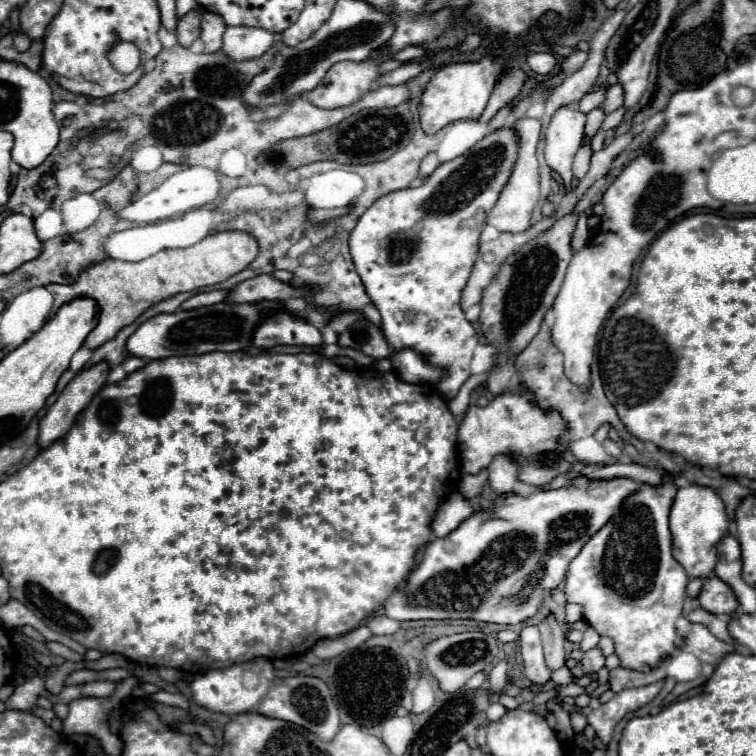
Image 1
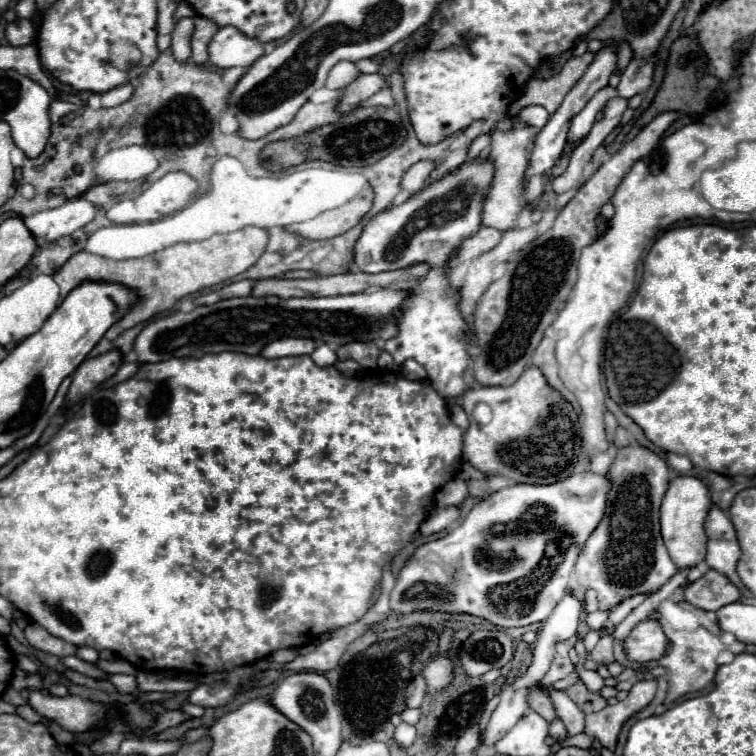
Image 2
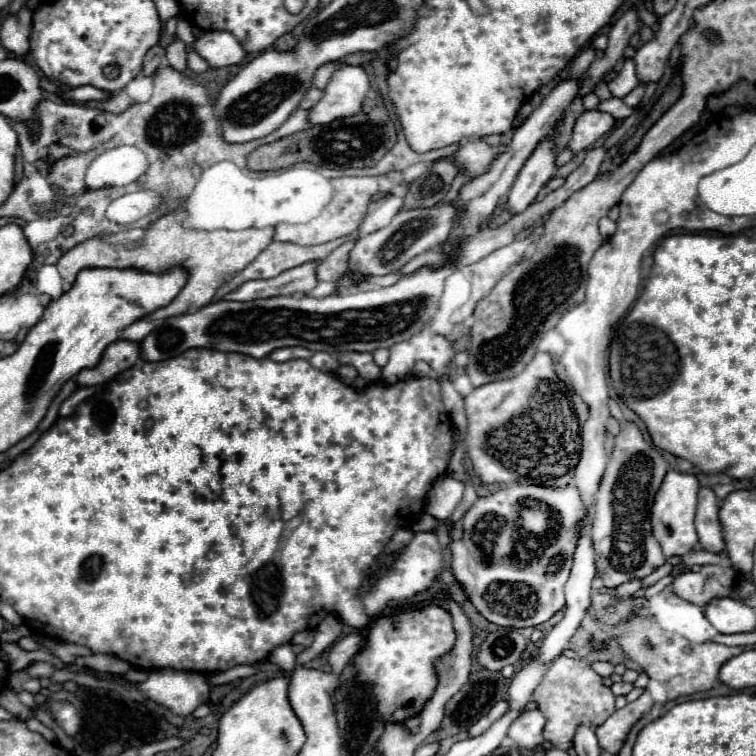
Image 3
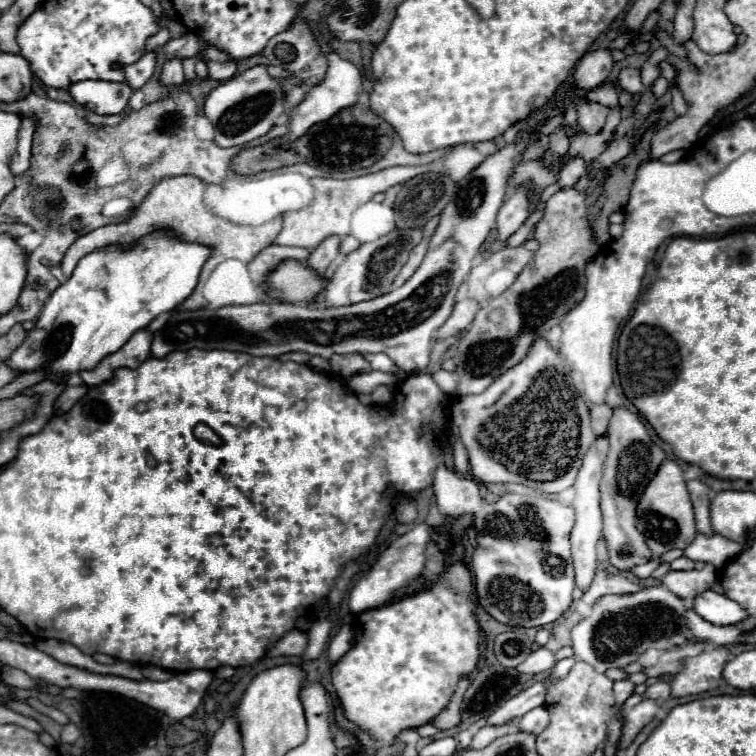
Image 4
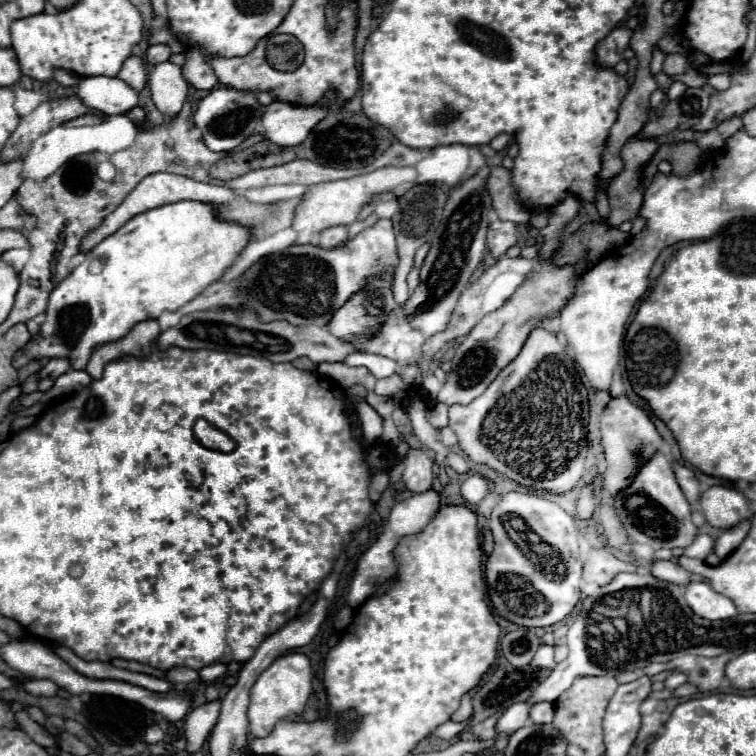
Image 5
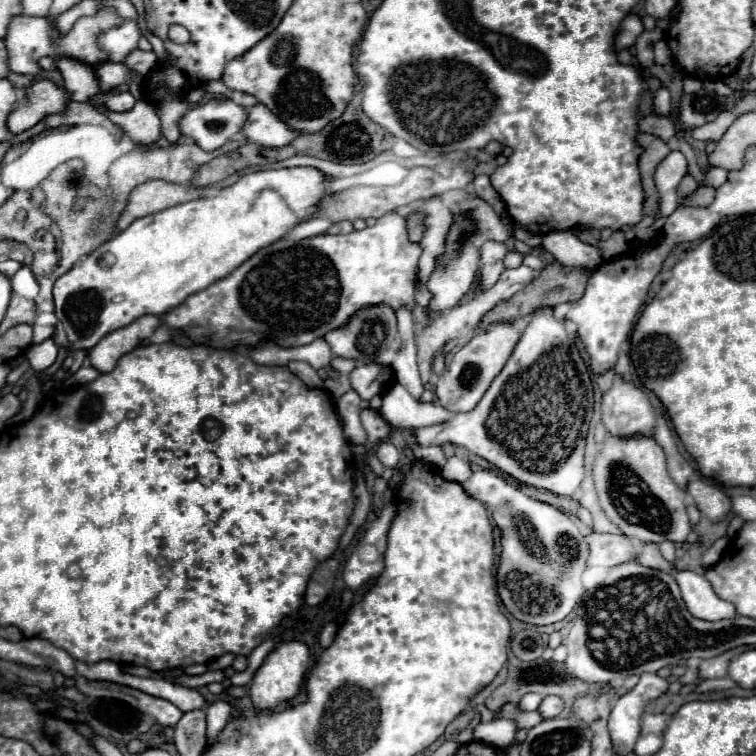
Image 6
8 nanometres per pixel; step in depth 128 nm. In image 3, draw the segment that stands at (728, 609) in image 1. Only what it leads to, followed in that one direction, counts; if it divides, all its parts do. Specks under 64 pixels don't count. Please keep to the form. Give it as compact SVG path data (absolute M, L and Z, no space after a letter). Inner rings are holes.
M728 564L702 566L698 572L682 572L674 578L674 592L692 604L706 606L712 598L728 596L736 584L736 572Z

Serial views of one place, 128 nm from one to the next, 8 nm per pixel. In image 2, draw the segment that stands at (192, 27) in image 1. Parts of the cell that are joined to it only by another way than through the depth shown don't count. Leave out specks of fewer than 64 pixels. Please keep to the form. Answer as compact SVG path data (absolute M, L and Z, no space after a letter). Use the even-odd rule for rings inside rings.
M182 18L172 32L170 52L178 62L186 62L190 58L190 38L192 38L192 18Z

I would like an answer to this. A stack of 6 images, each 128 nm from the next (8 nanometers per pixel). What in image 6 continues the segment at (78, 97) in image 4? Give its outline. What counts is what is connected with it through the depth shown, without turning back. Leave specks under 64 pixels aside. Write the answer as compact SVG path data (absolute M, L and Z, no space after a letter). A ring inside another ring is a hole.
M104 92L100 96L100 104L108 106L114 112L126 112L136 104L136 98L130 92L122 92L122 94L114 94L114 92Z

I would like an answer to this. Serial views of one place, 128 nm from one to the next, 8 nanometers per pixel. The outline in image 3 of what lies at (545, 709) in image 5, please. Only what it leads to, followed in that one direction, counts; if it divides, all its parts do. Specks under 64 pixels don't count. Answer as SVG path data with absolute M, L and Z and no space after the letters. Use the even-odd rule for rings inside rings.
M538 708L526 710L518 716L518 720L510 726L508 736L514 740L518 748L536 748L542 744L542 730L544 730L546 718Z

